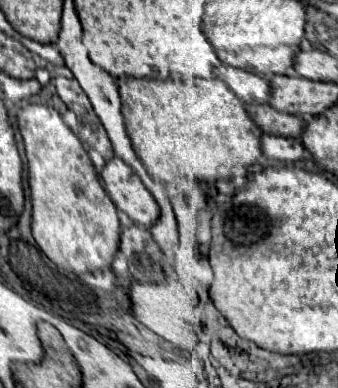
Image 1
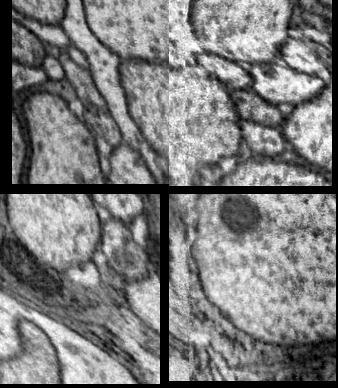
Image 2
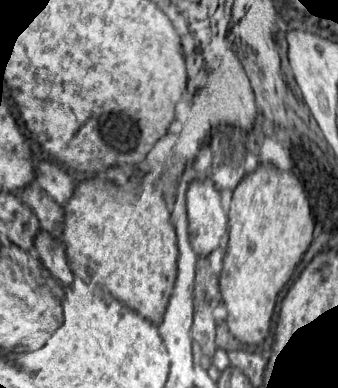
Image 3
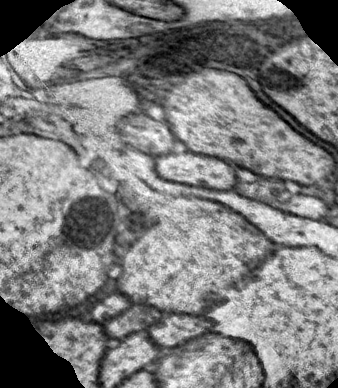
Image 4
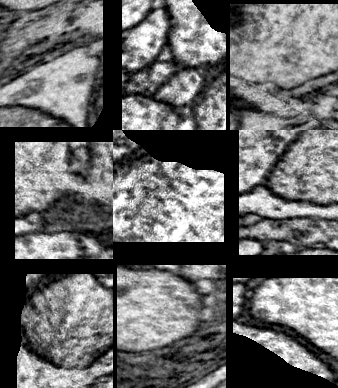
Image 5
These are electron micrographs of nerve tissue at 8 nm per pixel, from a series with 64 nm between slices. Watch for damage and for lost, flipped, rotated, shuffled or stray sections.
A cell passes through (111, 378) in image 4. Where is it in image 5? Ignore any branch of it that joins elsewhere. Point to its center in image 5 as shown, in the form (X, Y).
(144, 45)

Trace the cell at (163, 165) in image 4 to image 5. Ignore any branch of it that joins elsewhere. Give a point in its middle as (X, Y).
(39, 251)

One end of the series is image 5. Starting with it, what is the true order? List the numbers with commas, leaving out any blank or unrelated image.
5, 2, 3, 1, 4

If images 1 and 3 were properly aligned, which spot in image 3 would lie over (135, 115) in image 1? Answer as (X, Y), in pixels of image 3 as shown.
(159, 279)

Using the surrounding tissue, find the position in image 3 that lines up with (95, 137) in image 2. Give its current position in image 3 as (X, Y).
(219, 276)

